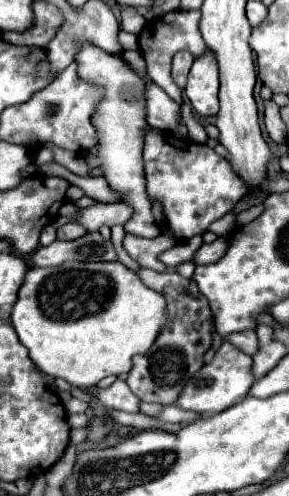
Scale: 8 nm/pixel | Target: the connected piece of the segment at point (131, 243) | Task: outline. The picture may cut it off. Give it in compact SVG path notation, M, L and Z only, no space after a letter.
M132 233L124 235L124 249L128 251L128 255L138 261L142 267L154 269L154 271L166 271L166 265L160 263L158 255L166 249L170 249L172 245L176 245L176 241L172 241L166 235L160 235L156 239L144 239L144 237L136 237Z

